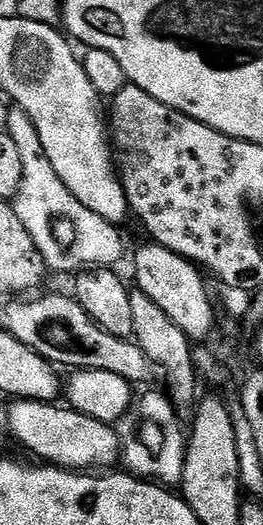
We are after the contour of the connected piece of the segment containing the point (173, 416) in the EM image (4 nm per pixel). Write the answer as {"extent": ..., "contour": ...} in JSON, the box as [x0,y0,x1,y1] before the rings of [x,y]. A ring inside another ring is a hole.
{"extent":[115,391,186,482],"contour":[[[163,391],[137,395],[115,425],[116,432],[120,435],[123,467],[141,480],[168,482],[171,476],[173,479],[184,468],[186,432],[185,429],[180,429],[179,419],[181,417],[175,405]]]}

